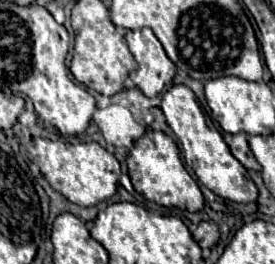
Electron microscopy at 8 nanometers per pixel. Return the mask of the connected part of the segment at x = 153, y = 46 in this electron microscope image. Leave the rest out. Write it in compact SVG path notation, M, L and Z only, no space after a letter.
M152 29L127 30L126 43L138 61L138 69L130 73L130 79L146 97L156 97L172 83L176 65L168 59Z

